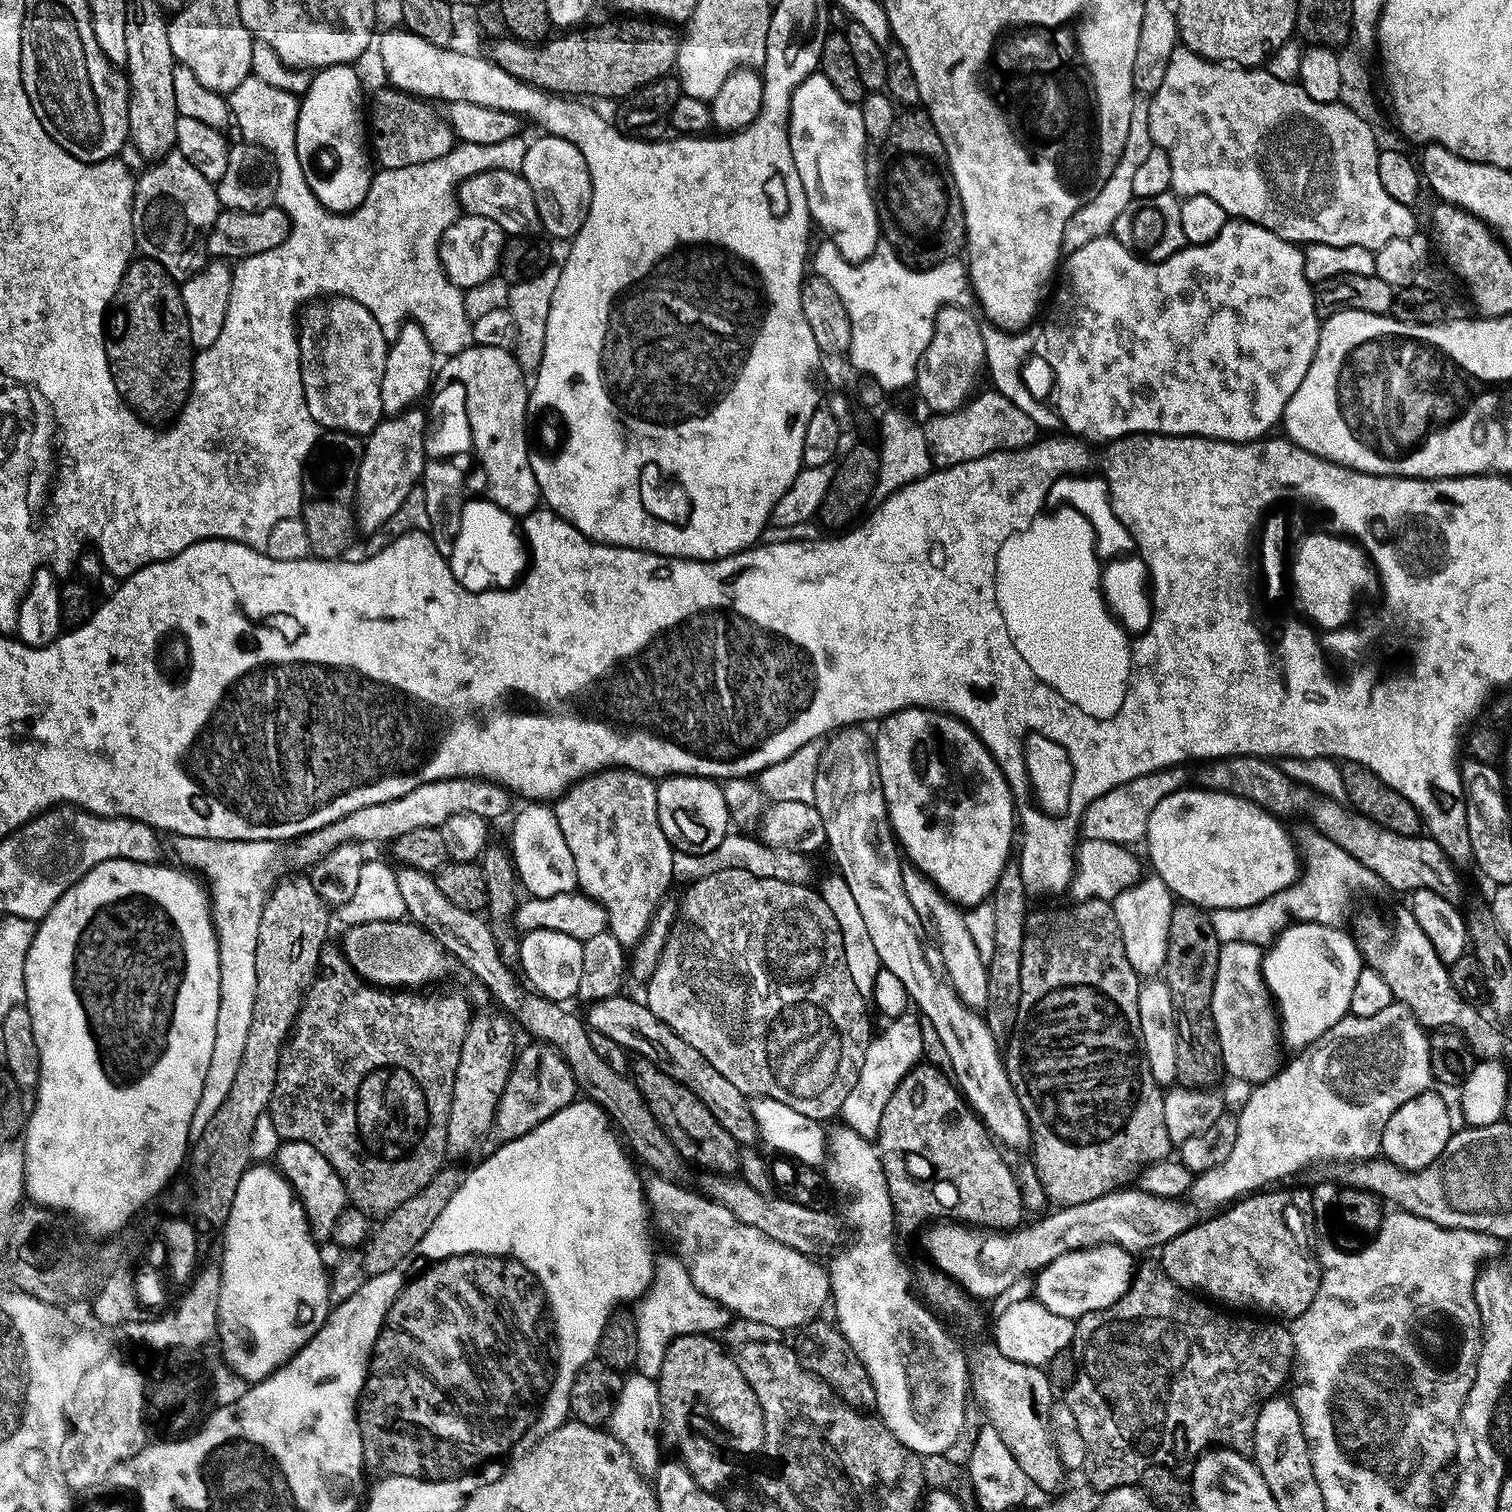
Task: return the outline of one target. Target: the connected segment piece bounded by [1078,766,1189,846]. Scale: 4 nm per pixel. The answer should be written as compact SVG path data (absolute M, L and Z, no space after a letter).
M1177 766L1167 770L1151 772L1142 778L1134 778L1090 802L1090 806L1081 816L1078 825L1079 831L1085 840L1101 840L1102 842L1114 842L1125 846L1134 846L1145 839L1148 834L1150 814L1162 798L1179 792L1189 783L1188 771L1184 766Z

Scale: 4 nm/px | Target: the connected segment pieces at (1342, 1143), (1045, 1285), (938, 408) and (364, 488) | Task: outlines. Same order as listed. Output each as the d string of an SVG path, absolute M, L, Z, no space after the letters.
M1400 1003L1388 1004L1386 1010L1378 1010L1378 1014L1370 1014L1370 1018L1362 1018L1351 1014L1342 1017L1334 1026L1330 1026L1330 1030L1326 1030L1326 1034L1319 1036L1313 1044L1307 1044L1305 1048L1299 1049L1293 1055L1296 1057L1281 1072L1279 1069L1267 1080L1251 1089L1252 1093L1249 1094L1248 1101L1241 1106L1240 1112L1238 1111L1236 1116L1236 1137L1234 1138L1234 1146L1230 1149L1230 1158L1226 1158L1226 1162L1222 1162L1222 1166L1199 1173L1193 1179L1190 1189L1191 1198L1193 1196L1200 1204L1226 1206L1237 1198L1242 1198L1247 1194L1273 1185L1270 1183L1274 1180L1280 1180L1276 1182L1287 1181L1284 1179L1287 1176L1294 1175L1299 1168L1308 1168L1311 1164L1318 1163L1319 1160L1348 1160L1344 1162L1355 1162L1375 1157L1380 1152L1382 1130L1386 1126L1386 1122L1390 1122L1390 1114L1394 1114L1394 1110L1398 1110L1398 1106L1406 1106L1406 1102L1410 1102L1410 1098L1418 1098L1418 1094L1429 1091L1433 1087L1432 1056L1434 1048L1428 1045L1428 1036L1429 1033L1416 1023L1408 1009L1404 1008Z
M1100 1244L1092 1248L1060 1255L1035 1275L1034 1298L1058 1316L1079 1320L1113 1305L1129 1288L1135 1273L1133 1255L1116 1244Z
M945 306L936 314L936 325L932 331L930 338L930 346L926 346L922 362L915 365L916 383L915 391L920 391L920 396L924 399L924 404L933 413L938 412L959 412L965 404L968 403L973 395L972 387L976 384L976 379L980 376L980 371L983 373L986 368L984 346L981 330L981 321L978 319L975 311L969 310L964 306Z
M410 410L381 419L380 425L364 440L364 453L354 472L354 524L364 532L376 532L387 525L390 514L406 502L406 494L421 483L426 465L426 416Z

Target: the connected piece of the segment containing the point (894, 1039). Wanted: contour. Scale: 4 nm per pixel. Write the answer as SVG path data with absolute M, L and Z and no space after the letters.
M905 1014L896 1019L889 1019L885 1023L884 1033L881 1036L880 1033L873 1035L872 1041L868 1043L858 1080L854 1082L850 1094L846 1094L846 1100L840 1107L839 1115L844 1116L843 1123L846 1127L867 1140L875 1141L880 1129L882 1110L886 1102L890 1102L890 1094L894 1094L898 1082L902 1082L904 1075L921 1063L924 1036L920 1033L921 1021L913 1016Z

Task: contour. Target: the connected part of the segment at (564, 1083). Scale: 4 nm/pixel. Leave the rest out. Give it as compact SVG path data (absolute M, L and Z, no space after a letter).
M529 1043L515 1053L512 1069L506 1078L506 1090L502 1090L498 1102L494 1132L504 1142L530 1134L530 1130L558 1114L558 1110L565 1108L578 1096L574 1074L564 1057L550 1044Z

